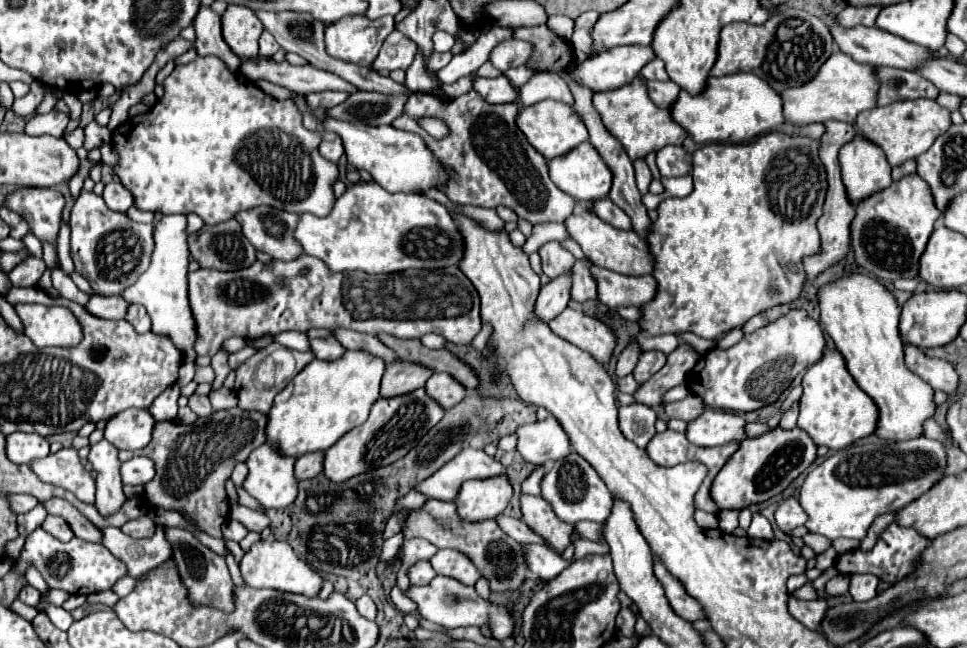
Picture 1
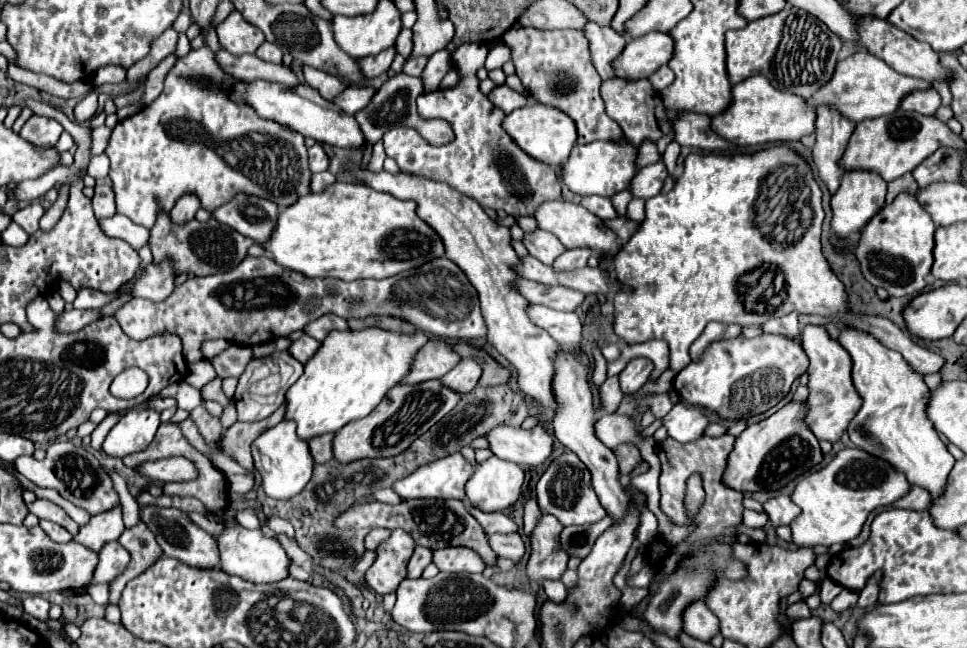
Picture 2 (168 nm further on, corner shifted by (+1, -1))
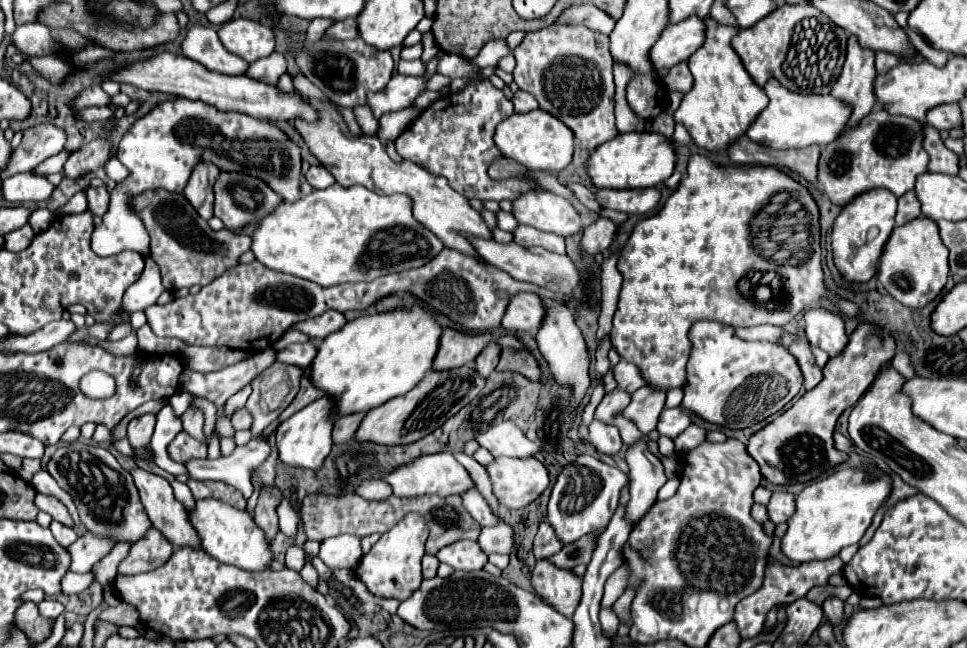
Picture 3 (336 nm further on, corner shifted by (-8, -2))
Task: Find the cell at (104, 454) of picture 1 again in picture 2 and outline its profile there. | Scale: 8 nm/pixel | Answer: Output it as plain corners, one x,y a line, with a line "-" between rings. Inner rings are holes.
114,509
114,511
108,511
108,513
94,515
86,525
80,527
80,531
72,537
72,541
88,547
90,551
100,553
100,549
106,543
118,541
122,531
124,531
122,511

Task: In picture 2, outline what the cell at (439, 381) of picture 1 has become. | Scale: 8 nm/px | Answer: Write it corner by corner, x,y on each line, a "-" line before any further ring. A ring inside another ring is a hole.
462,359
448,375
442,377
442,383
454,391
458,391
460,395
472,391
480,379
482,371
480,365
474,359

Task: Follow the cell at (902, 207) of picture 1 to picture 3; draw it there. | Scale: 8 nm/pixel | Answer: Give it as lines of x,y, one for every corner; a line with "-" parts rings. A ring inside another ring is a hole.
917,216
901,226
897,226
883,252
879,262
879,274
877,280
883,284
883,288
899,300
903,306
909,308
923,308
927,302
931,302
945,286
949,276
949,262
947,262
947,248
941,242
939,228
935,220
927,216

